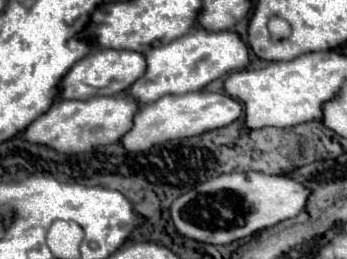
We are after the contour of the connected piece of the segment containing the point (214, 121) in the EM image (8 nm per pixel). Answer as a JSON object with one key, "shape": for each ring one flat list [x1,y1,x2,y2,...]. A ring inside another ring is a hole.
{"shape":[[196,91,184,95,164,95,155,103,140,103,140,111,134,117,134,127,122,137,122,143,128,151,144,151,152,145,166,143,170,139,194,137,208,133,212,129,226,127,242,117,242,105,234,97,226,93,210,93,210,91]]}

